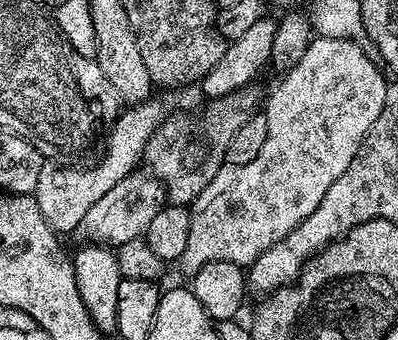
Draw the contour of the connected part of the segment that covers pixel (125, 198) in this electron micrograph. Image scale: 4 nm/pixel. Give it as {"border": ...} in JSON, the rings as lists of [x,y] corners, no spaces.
{"border":[[[146,171],[130,172],[113,190],[108,190],[95,205],[85,213],[85,218],[75,227],[74,239],[87,244],[118,246],[125,242],[146,237],[149,222],[165,207],[165,193],[162,184]]]}

